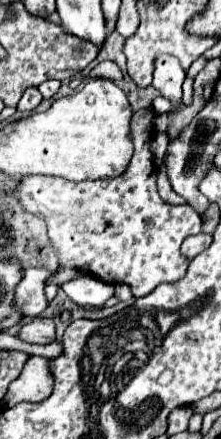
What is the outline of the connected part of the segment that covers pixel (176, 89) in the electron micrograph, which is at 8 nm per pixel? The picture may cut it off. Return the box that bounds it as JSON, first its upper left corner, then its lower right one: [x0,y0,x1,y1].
[152,55,184,115]

